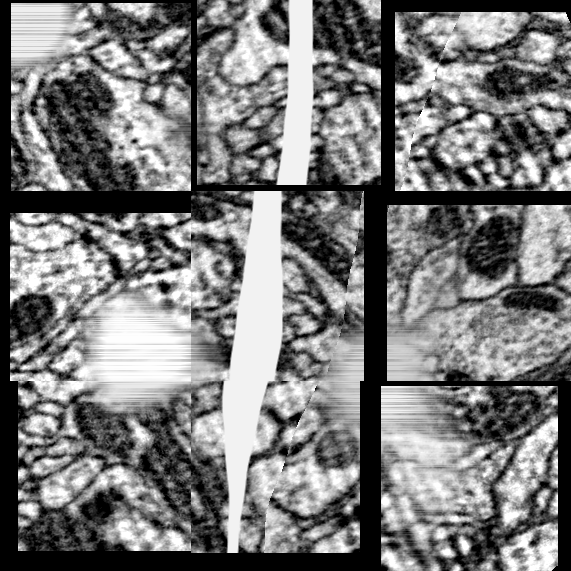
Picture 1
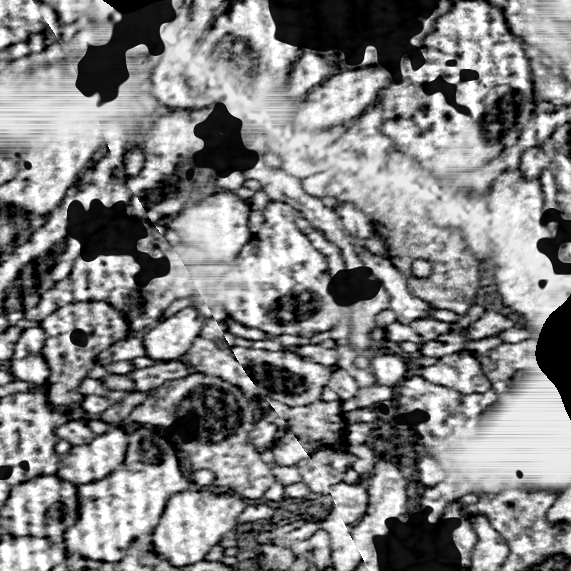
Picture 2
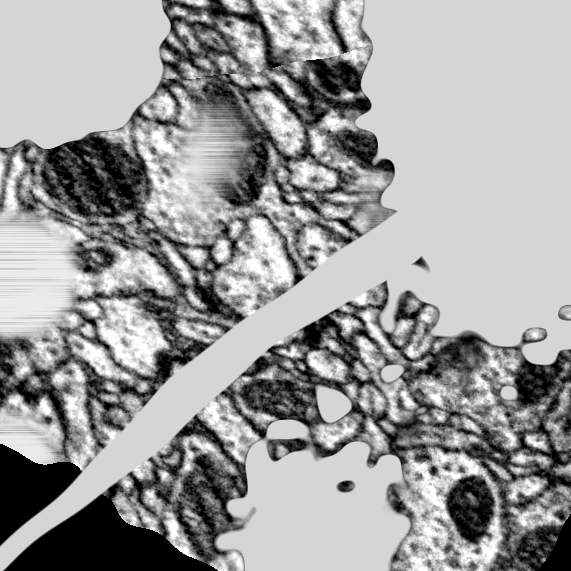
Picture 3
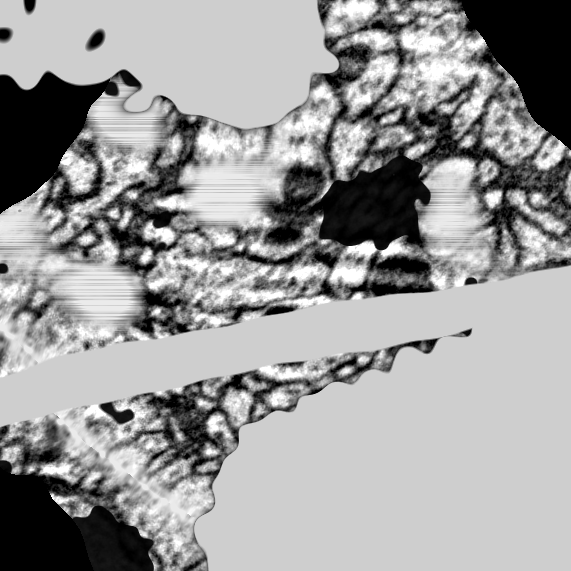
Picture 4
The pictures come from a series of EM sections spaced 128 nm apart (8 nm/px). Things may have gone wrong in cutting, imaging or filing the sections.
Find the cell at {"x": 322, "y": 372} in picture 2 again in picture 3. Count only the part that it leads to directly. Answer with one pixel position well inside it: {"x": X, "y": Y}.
{"x": 307, "y": 173}

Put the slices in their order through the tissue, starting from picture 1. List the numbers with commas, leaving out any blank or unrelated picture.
1, 2, 4, 3

